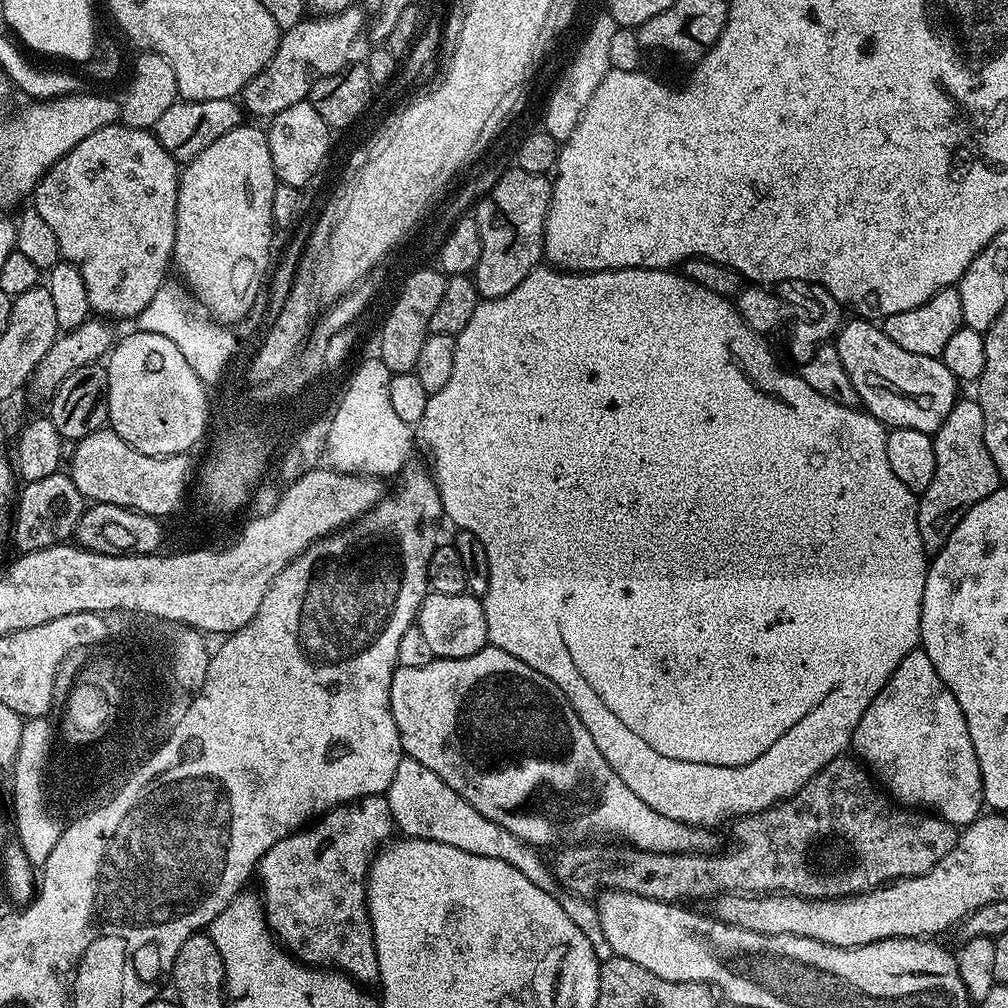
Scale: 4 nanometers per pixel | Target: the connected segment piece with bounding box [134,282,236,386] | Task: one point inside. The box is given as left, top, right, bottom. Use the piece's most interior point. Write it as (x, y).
(204, 342)

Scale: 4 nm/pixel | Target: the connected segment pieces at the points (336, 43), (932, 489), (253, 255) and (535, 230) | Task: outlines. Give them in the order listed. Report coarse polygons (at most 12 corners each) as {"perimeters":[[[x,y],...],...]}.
{"perimeters":[[[365,9],[305,18],[244,87],[247,115],[271,118],[348,67]],[[957,399],[932,436],[919,497],[924,551],[943,548],[970,505],[1001,487],[979,399]],[[263,127],[183,165],[172,260],[217,321],[242,319],[272,248]],[[512,166],[475,205],[497,300],[541,263],[552,180]]]}

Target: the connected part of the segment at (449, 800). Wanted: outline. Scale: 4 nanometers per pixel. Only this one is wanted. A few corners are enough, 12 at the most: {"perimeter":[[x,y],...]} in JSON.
{"perimeter":[[422,762],[387,790],[405,837],[507,860],[539,881],[537,849]]}

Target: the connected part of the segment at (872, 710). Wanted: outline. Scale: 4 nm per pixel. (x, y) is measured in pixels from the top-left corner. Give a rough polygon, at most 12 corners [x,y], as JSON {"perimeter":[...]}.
{"perimeter":[[906,654],[858,717],[855,755],[897,801],[981,815],[968,723]]}

